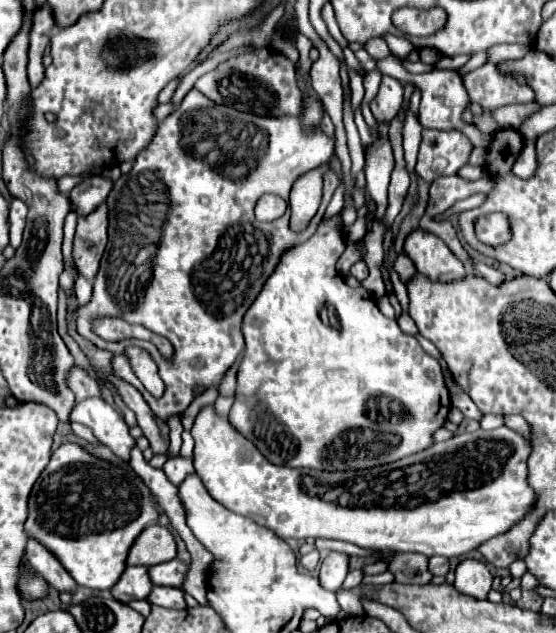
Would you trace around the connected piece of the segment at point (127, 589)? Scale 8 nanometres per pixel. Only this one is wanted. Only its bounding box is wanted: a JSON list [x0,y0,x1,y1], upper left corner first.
[111,566,153,604]

